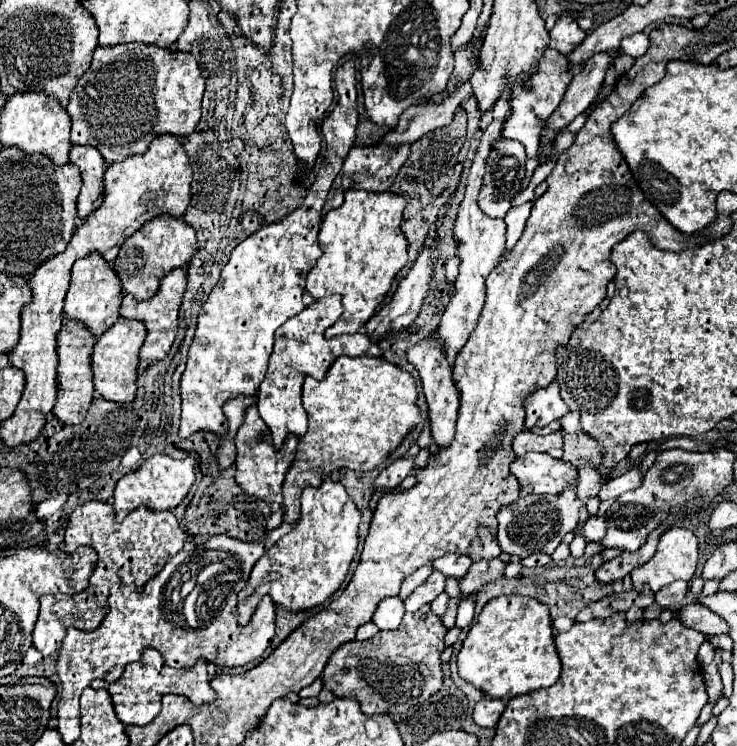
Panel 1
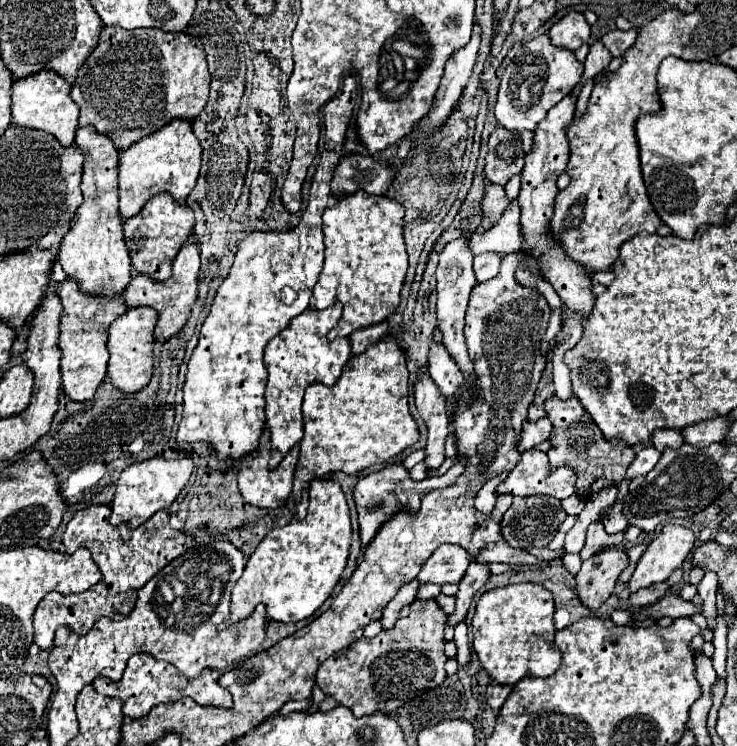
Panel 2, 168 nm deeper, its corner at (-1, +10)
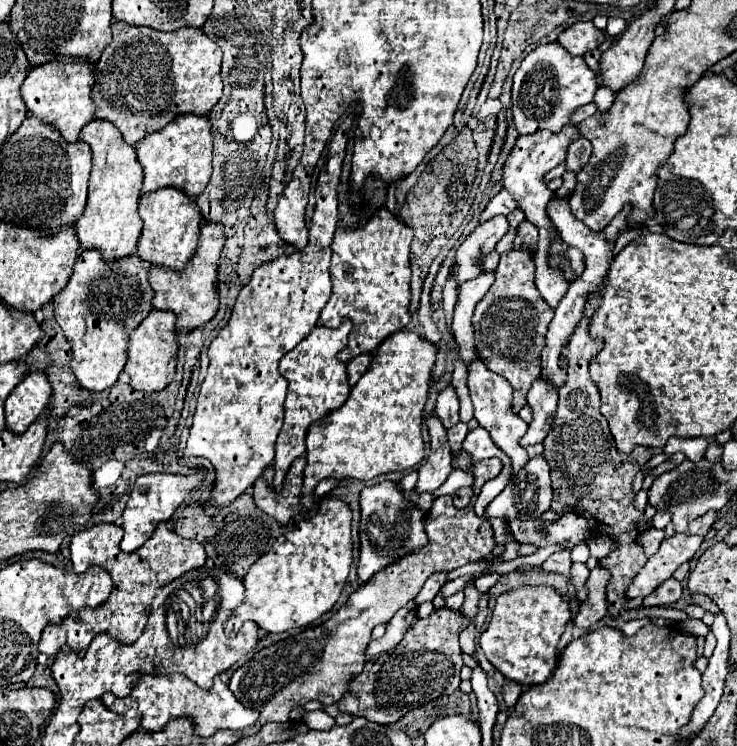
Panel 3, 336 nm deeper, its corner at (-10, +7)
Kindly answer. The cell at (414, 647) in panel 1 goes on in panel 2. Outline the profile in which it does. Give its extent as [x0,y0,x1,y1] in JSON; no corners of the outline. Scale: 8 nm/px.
[316,600,448,718]

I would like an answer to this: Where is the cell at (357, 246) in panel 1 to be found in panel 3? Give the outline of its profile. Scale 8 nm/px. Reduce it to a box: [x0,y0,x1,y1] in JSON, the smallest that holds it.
[321,209,413,363]

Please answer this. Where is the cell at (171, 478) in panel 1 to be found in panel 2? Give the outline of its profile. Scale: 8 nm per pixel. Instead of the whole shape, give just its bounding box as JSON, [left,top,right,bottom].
[110,458,194,530]

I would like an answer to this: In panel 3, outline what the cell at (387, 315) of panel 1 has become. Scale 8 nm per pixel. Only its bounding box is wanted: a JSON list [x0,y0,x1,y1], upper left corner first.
[347,353,373,387]

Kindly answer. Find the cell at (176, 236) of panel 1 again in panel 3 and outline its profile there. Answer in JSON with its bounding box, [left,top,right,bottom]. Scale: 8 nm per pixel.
[137,187,201,271]

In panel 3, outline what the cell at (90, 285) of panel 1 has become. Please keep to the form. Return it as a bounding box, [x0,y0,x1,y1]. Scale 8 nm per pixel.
[75,119,143,261]

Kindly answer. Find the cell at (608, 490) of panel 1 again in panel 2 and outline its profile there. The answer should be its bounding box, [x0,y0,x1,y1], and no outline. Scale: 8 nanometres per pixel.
[626,446,660,478]

